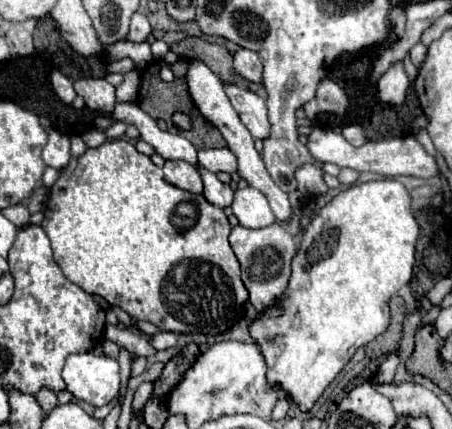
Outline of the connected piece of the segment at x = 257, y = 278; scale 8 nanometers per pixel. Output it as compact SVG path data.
M238 224L232 228L230 246L242 264L242 282L250 292L250 304L262 314L266 308L282 300L290 278L290 262L298 252L298 244L294 242L294 236L290 236L280 224L270 224L258 230L250 230Z

